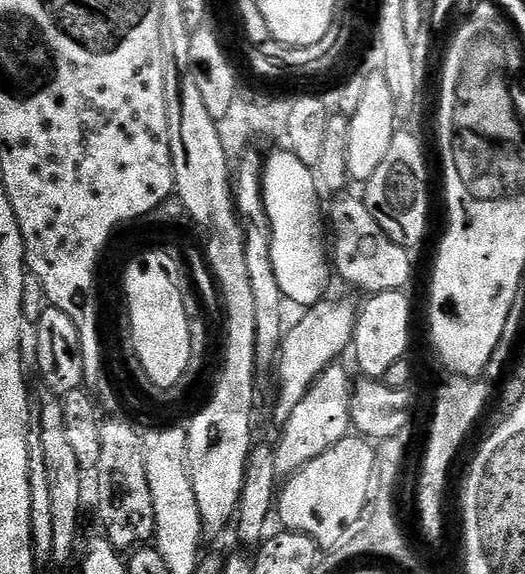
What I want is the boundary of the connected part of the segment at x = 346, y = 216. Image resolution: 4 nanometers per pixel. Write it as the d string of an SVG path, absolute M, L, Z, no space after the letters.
M362 198L343 199L329 211L329 231L335 234L333 271L336 276L340 275L359 291L367 291L368 296L410 288L415 275L412 252L388 237Z

